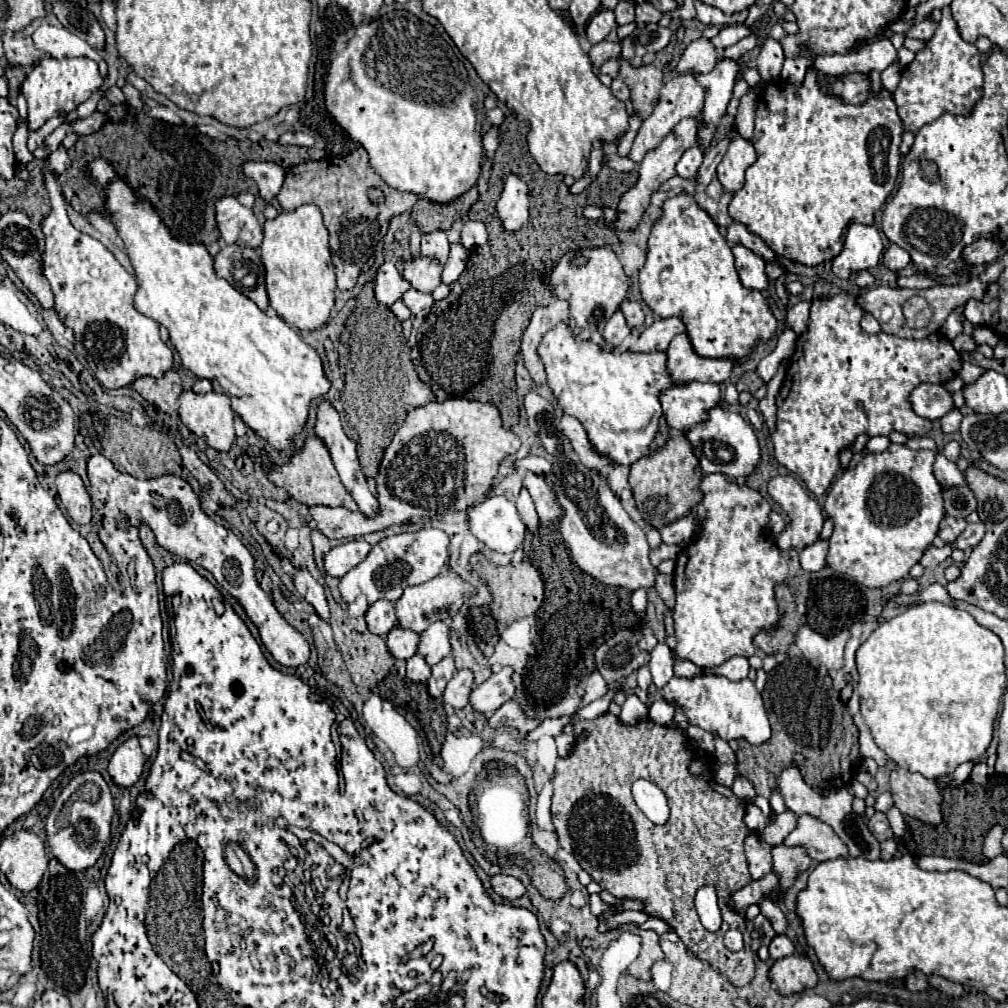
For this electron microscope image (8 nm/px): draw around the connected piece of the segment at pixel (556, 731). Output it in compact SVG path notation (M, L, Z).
M562 715L562 717L558 717L558 719L546 719L546 721L542 721L542 723L528 735L528 739L530 739L530 741L538 741L542 735L552 735L552 737L556 737L556 735L560 735L562 729L570 723L570 719L572 719L572 715Z

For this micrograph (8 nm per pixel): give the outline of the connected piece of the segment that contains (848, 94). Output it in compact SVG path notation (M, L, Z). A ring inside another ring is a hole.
M862 73L846 75L826 87L826 91L834 91L836 95L842 95L844 103L862 103L868 95L868 89L870 89L870 81Z

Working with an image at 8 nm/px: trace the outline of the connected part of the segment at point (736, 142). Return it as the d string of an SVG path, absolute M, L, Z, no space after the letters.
M734 125L728 129L728 133L732 135L732 141L718 165L718 181L726 191L736 193L744 183L744 171L756 161L756 151L754 145L744 139Z

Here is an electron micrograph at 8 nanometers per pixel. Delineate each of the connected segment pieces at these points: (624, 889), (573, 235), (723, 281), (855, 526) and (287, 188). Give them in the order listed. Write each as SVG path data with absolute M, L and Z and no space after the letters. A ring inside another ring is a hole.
M604 713L592 720L580 720L574 723L573 734L582 731L588 733L586 739L576 741L572 753L556 761L554 771L554 797L552 797L552 821L560 839L560 847L576 857L580 867L592 875L602 889L610 891L620 899L642 899L646 901L646 913L652 917L666 919L680 941L692 951L698 959L706 959L714 969L720 969L736 987L742 987L754 977L754 951L750 949L750 933L746 933L744 919L734 913L728 903L728 897L740 891L746 883L752 881L748 871L748 861L744 857L744 841L750 835L744 823L746 803L738 799L732 789L718 785L712 775L712 761L706 763L700 775L692 775L690 763L698 759L698 753L692 751L688 735L680 729L656 725L646 719L638 725L624 725L612 713ZM638 779L648 779L656 783L670 805L670 819L664 825L654 825L644 813L640 813L632 799L632 783ZM700 885L712 885L718 891L722 907L722 927L716 933L704 931L694 909L694 893ZM728 929L738 929L744 935L744 947L736 953L724 947L724 933Z
M512 115L500 125L500 145L494 157L492 177L488 191L480 195L470 213L476 213L488 229L488 243L470 251L466 271L450 285L448 311L442 311L432 327L432 337L420 339L422 367L418 375L428 383L438 401L466 397L484 403L494 403L500 409L502 423L512 427L518 423L518 399L514 381L514 363L520 351L520 339L530 323L530 317L538 305L550 303L550 275L562 255L570 249L592 248L594 245L612 247L618 243L614 229L606 221L590 221L582 215L588 197L592 203L598 199L620 199L634 183L638 173L618 173L608 165L602 165L598 179L580 195L570 193L562 175L546 175L526 145L526 125ZM504 175L518 175L530 189L530 219L518 231L506 231L496 213L496 201L502 193Z
M686 191L664 201L662 213L652 227L648 239L648 259L640 269L640 293L654 315L662 319L676 315L686 323L686 333L692 341L692 347L702 357L734 357L740 361L750 353L756 339L770 339L776 333L776 319L770 313L766 299L760 291L742 287L734 269L732 249L728 247L724 235L712 217L700 209L696 199Z
M890 445L882 453L864 455L854 469L842 473L842 479L830 483L824 503L826 513L834 521L834 533L830 537L828 567L836 573L846 573L854 581L874 589L886 587L892 581L906 579L910 569L920 561L924 551L932 545L938 533L938 523L944 517L942 487L934 477L934 451L912 451L906 445Z
M358 147L346 157L324 157L320 161L306 161L302 165L290 167L286 171L284 185L280 193L276 195L282 209L292 211L294 207L300 207L304 203L314 203L324 213L326 229L330 231L330 249L332 249L332 263L336 269L338 289L348 291L356 285L358 275L368 261L368 257L374 253L374 247L384 237L388 223L392 215L400 215L404 211L410 211L412 205L418 201L418 195L398 191L390 187L372 167L368 161L368 153L364 147ZM368 187L380 187L384 191L384 203L372 205L366 197Z

